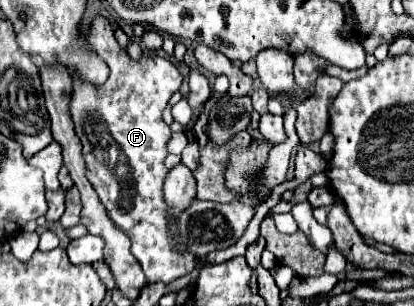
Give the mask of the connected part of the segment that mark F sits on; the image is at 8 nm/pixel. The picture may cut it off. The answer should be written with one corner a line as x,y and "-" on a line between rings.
97,16
89,32
83,34
91,50
109,66
111,74
105,84
89,86
89,82
73,80
73,98
69,104
75,132
83,144
87,178
95,188
107,216
117,228
131,238
131,252
141,262
147,282
173,282
189,274
195,256
171,252
167,234
167,206
163,202
163,182
167,178
165,158
171,128
163,122
163,110
169,98
179,90
183,76
177,66
155,54
143,52
141,60
131,60
125,48
113,36
107,18

